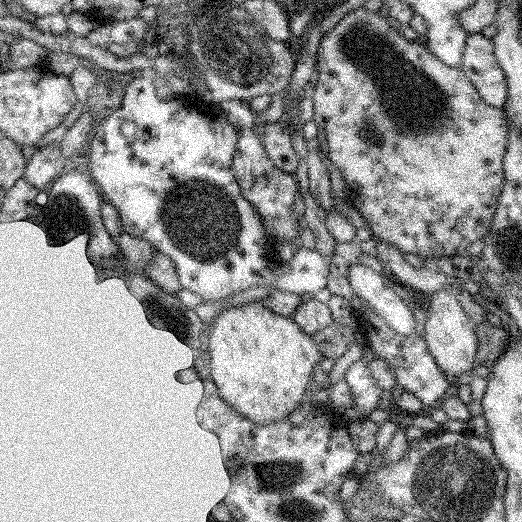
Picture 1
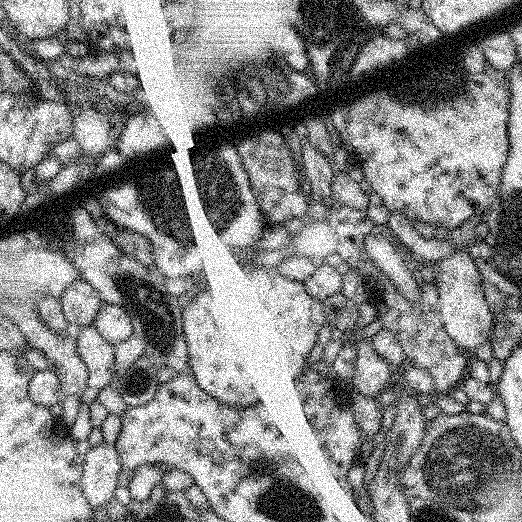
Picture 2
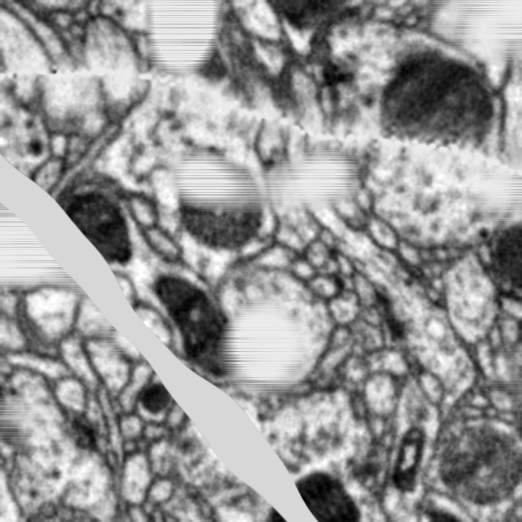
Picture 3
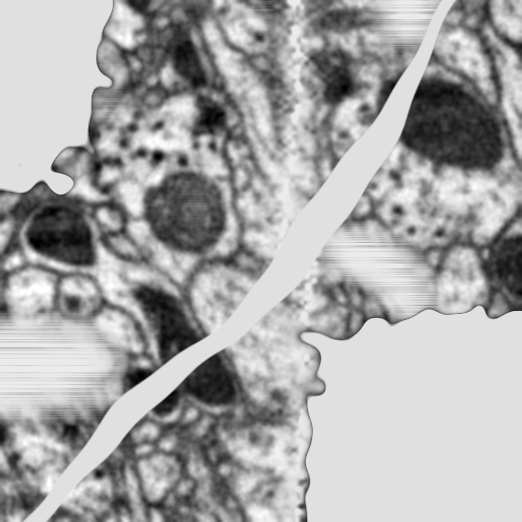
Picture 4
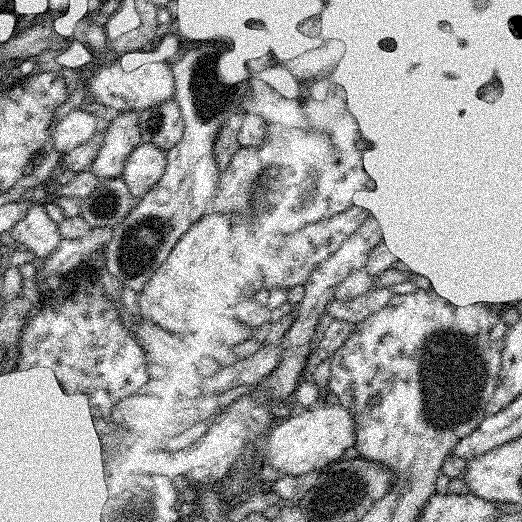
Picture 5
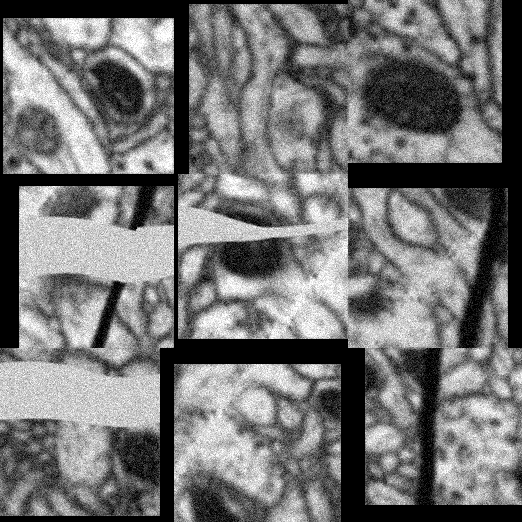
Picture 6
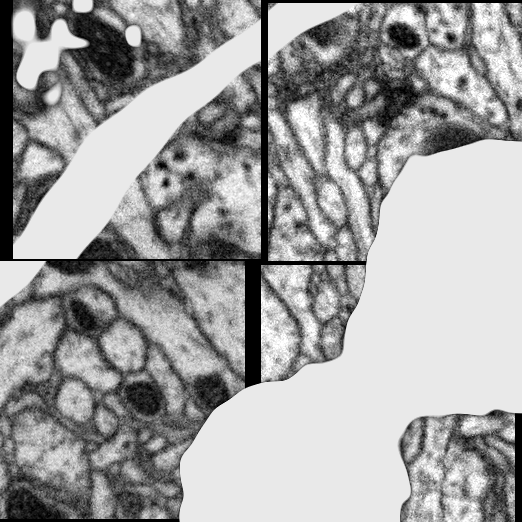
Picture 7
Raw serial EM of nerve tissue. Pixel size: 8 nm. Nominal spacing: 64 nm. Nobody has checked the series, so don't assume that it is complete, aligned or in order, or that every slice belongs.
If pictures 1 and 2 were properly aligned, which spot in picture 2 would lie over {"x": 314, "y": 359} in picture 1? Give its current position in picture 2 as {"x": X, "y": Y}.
{"x": 321, "y": 327}

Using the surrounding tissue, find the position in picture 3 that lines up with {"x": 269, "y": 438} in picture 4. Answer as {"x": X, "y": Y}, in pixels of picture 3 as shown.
{"x": 276, "y": 410}

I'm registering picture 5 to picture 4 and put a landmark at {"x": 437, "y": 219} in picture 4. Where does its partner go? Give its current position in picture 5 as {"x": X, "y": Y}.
{"x": 364, "y": 391}

